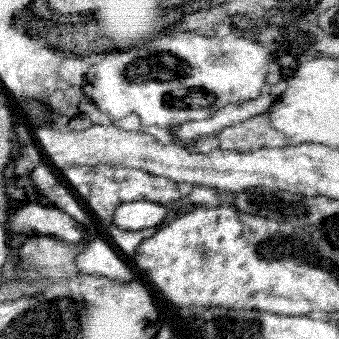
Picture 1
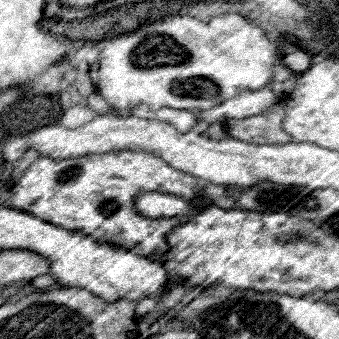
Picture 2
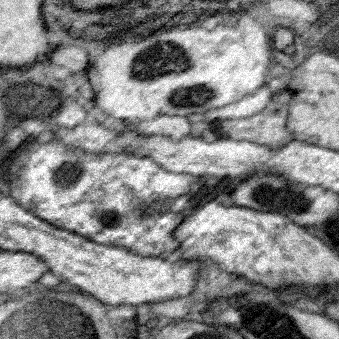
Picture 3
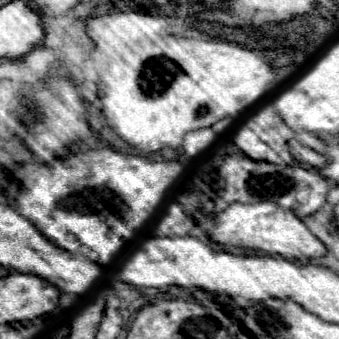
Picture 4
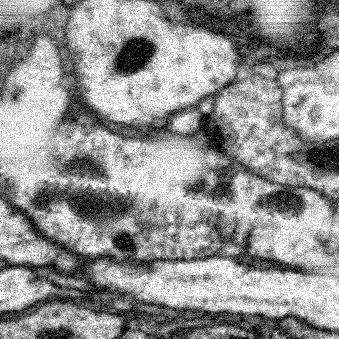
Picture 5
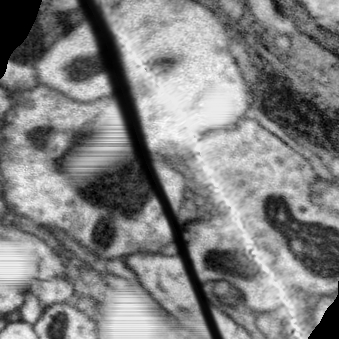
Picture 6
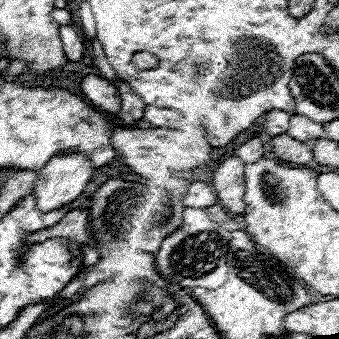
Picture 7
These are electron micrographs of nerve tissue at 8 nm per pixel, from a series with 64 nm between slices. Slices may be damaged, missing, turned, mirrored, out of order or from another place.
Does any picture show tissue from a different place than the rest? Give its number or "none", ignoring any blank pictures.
7

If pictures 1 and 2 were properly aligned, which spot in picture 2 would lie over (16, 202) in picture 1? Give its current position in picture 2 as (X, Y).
(2, 212)

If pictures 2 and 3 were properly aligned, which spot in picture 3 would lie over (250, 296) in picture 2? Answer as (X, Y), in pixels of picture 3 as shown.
(254, 298)

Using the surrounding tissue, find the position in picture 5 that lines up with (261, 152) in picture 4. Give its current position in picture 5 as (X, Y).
(269, 170)

